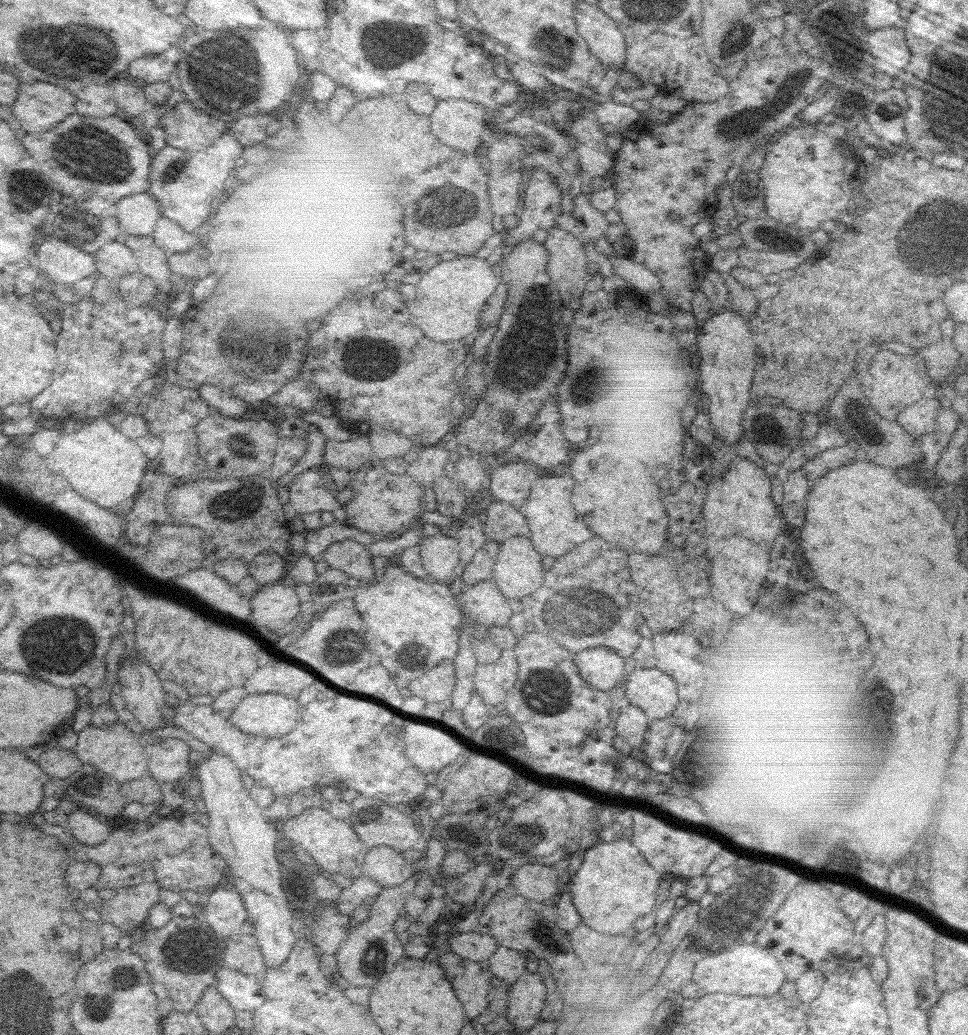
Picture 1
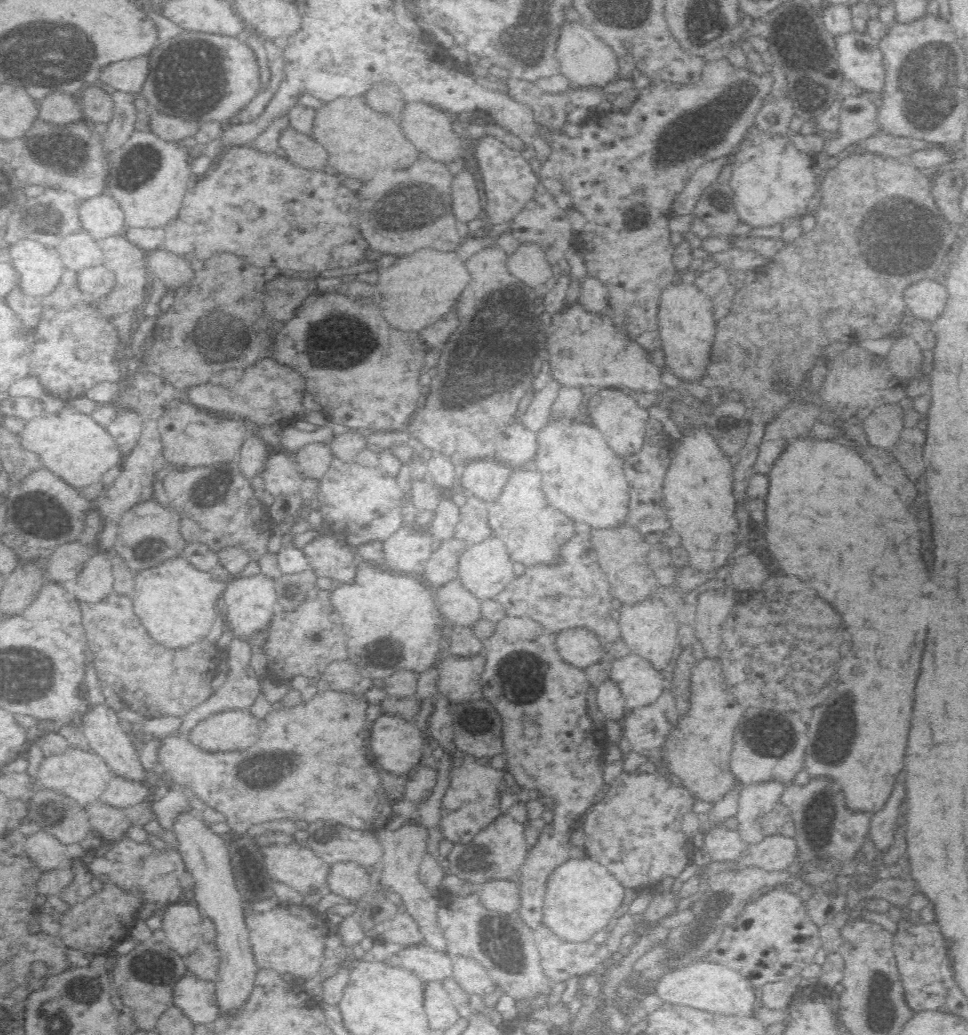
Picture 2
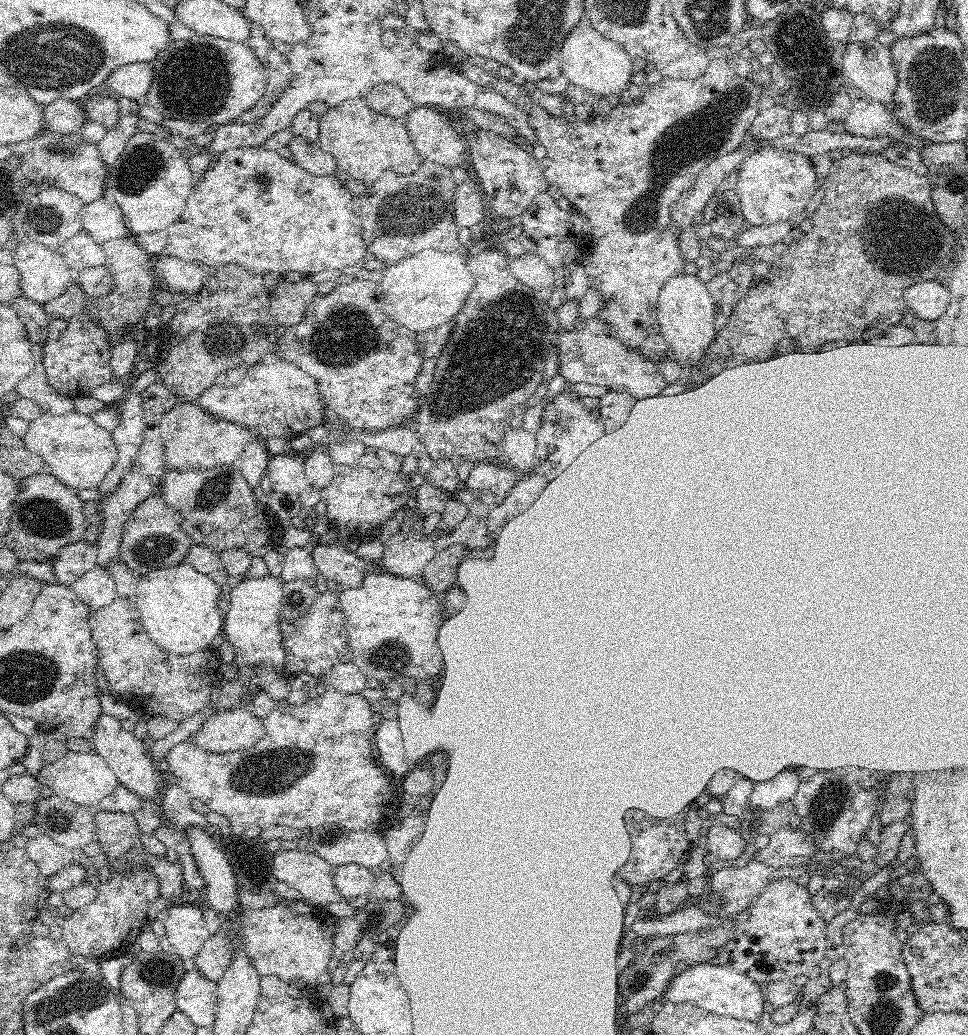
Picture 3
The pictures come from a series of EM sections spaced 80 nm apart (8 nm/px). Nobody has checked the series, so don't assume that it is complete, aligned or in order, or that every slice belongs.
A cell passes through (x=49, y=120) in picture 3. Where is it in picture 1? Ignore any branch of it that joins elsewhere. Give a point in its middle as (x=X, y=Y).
(x=95, y=99)

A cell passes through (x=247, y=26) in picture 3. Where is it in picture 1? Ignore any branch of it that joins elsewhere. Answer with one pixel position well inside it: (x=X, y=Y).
(x=214, y=9)

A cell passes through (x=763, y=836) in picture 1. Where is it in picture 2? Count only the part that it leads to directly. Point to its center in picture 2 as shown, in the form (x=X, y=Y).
(x=753, y=802)

